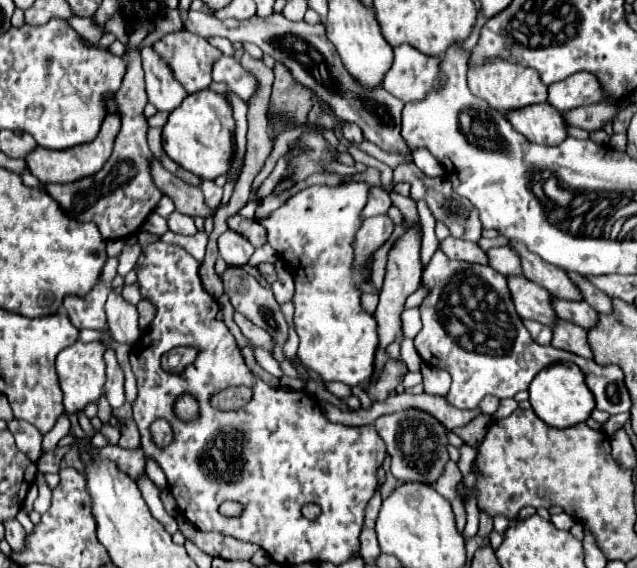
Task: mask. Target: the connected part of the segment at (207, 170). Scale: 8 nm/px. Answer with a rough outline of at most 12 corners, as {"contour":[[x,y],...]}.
{"contour":[[190,93],[162,147],[200,179],[226,175],[234,117],[226,93]]}

